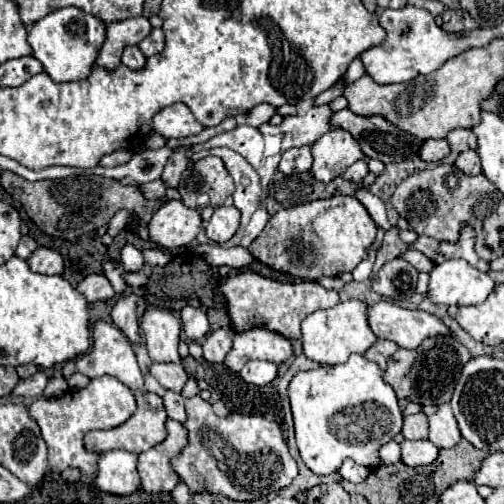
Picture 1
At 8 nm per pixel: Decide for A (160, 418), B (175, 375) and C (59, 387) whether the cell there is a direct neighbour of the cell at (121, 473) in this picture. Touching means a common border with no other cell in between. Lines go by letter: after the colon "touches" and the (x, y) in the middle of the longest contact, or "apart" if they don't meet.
A: touches (120, 449)
B: apart
C: apart

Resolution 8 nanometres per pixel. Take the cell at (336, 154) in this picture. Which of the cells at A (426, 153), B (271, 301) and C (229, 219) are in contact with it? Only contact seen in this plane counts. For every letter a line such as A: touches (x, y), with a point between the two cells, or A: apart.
A: apart
B: apart
C: apart

